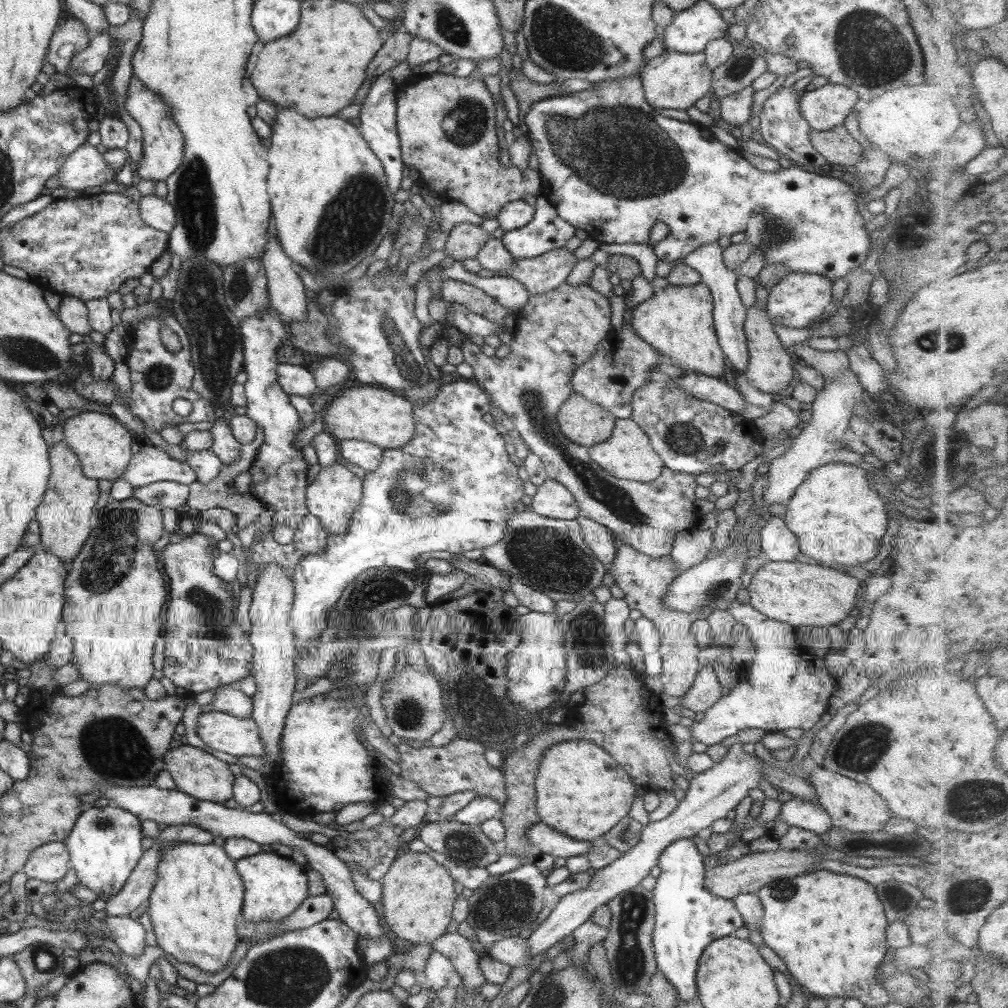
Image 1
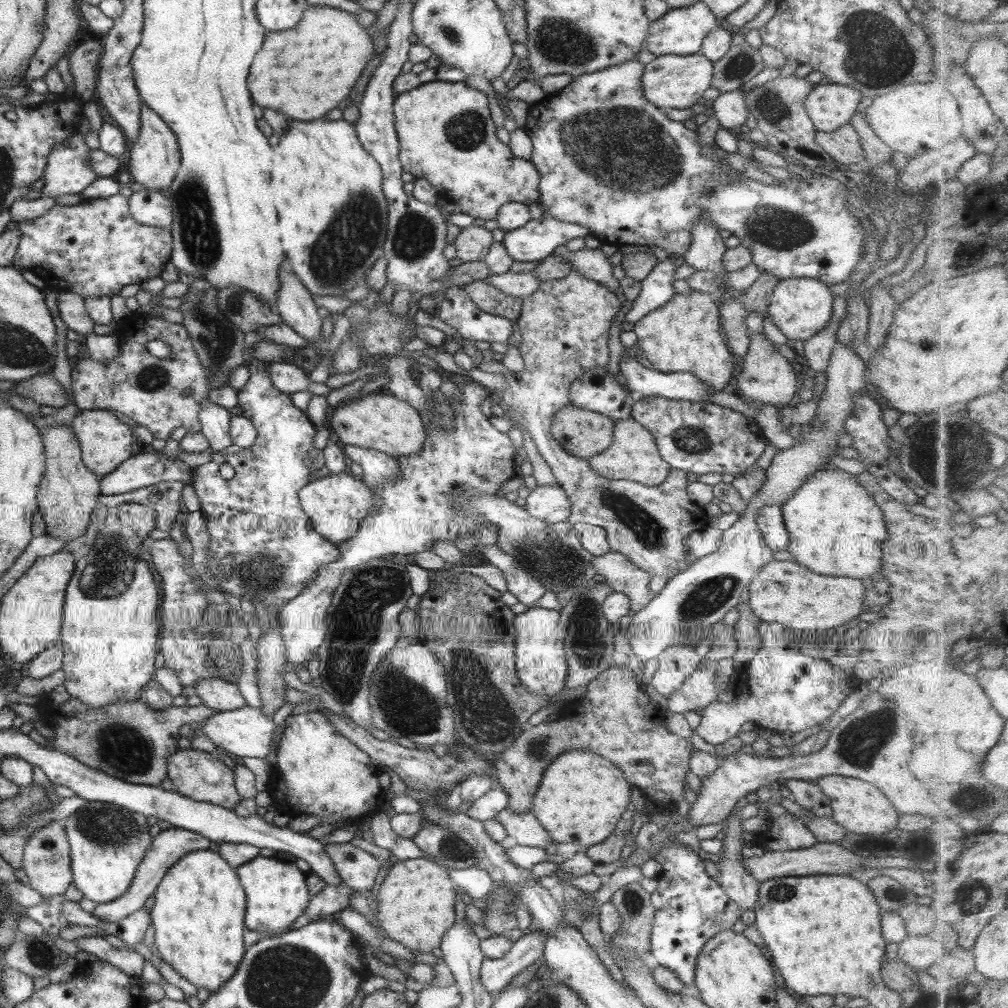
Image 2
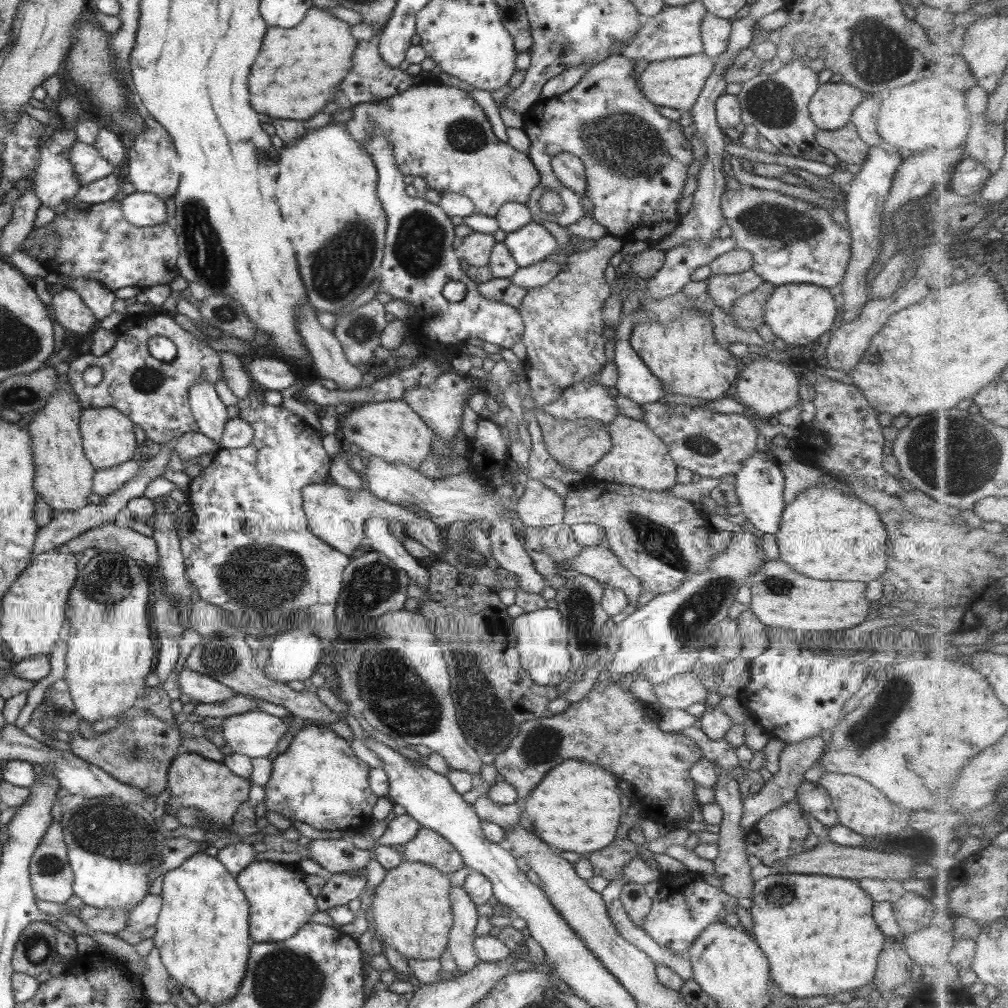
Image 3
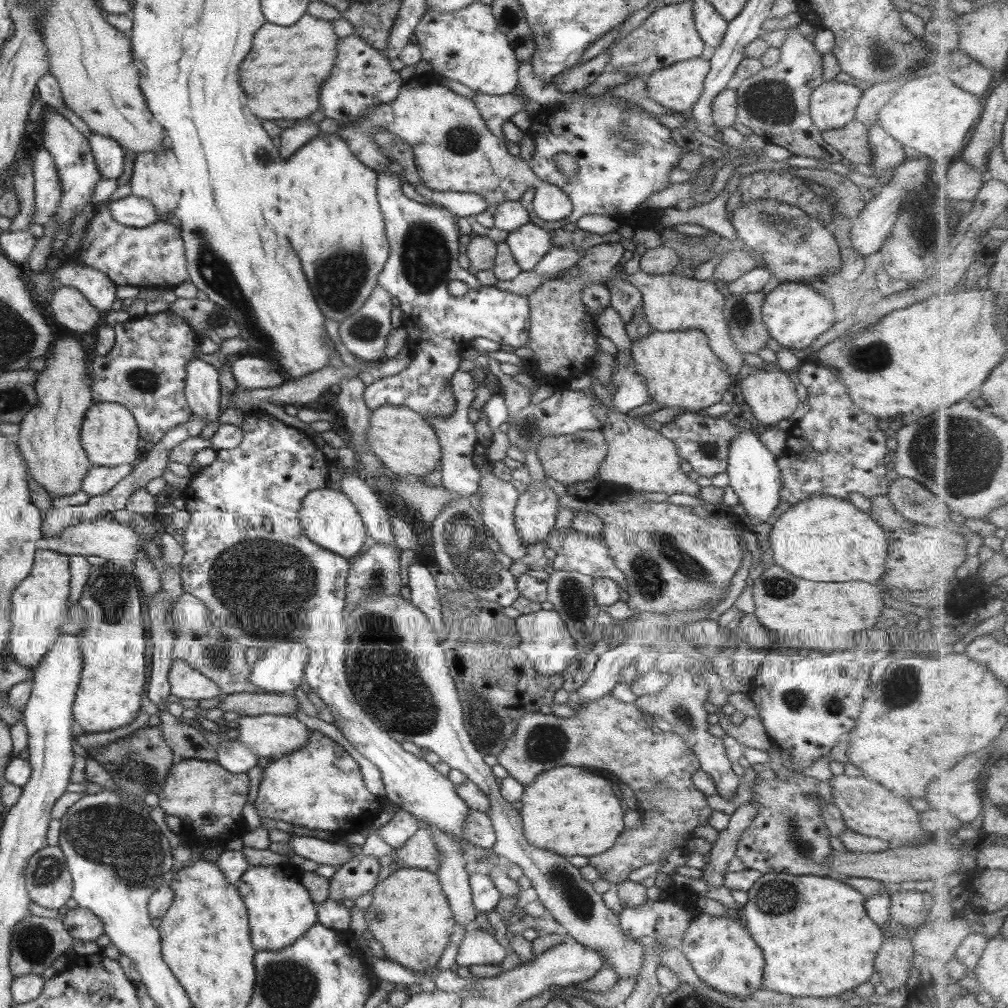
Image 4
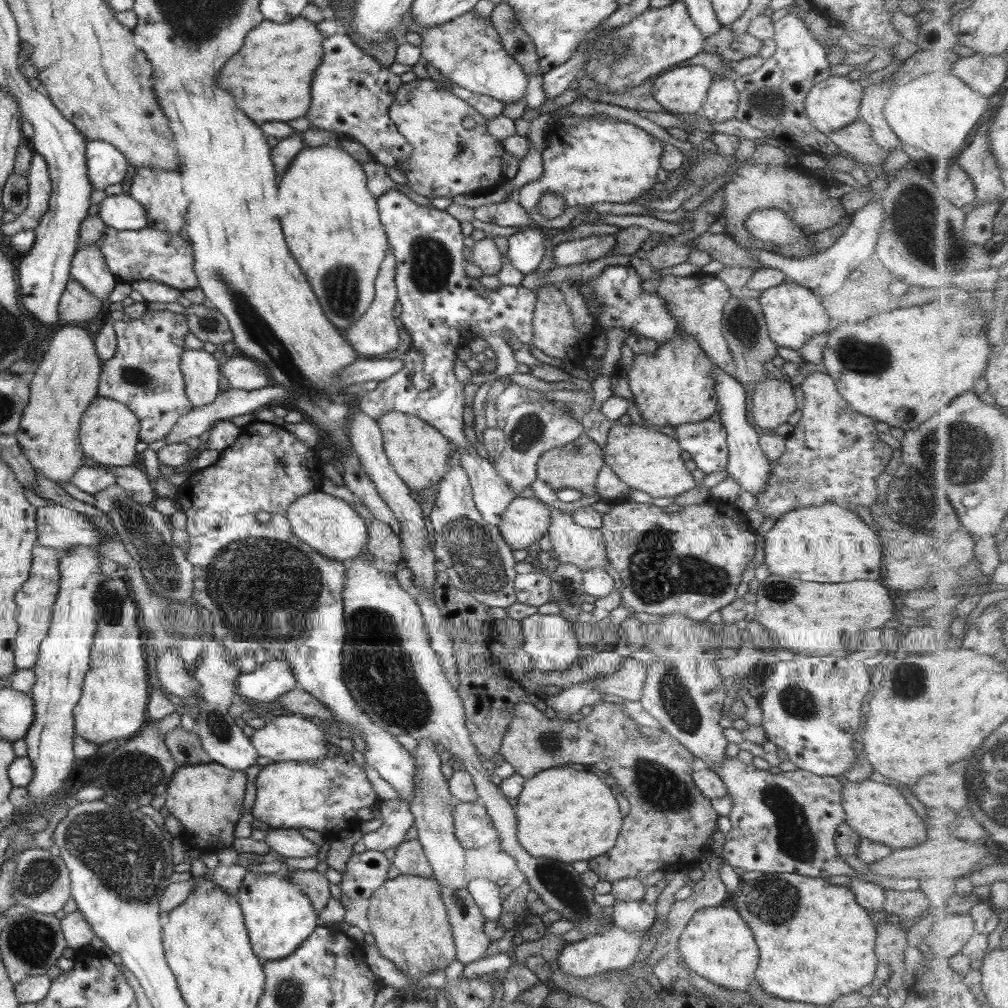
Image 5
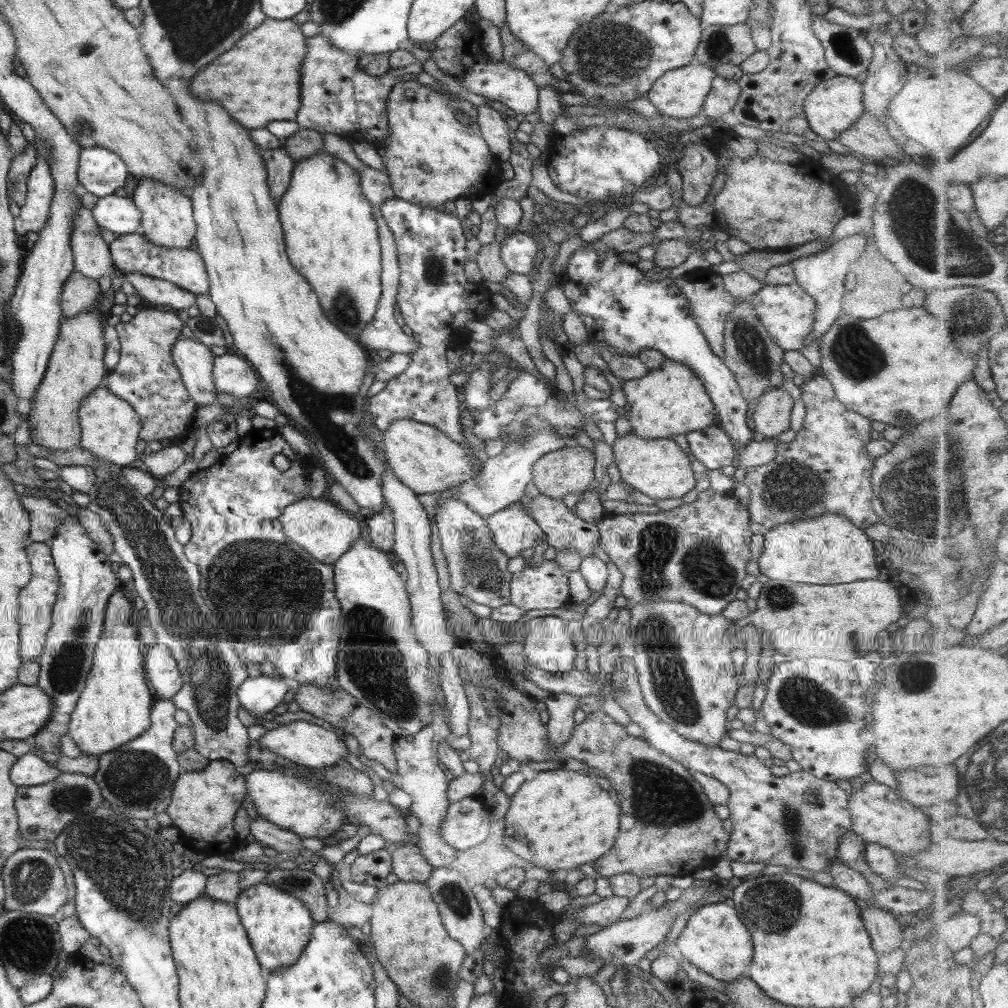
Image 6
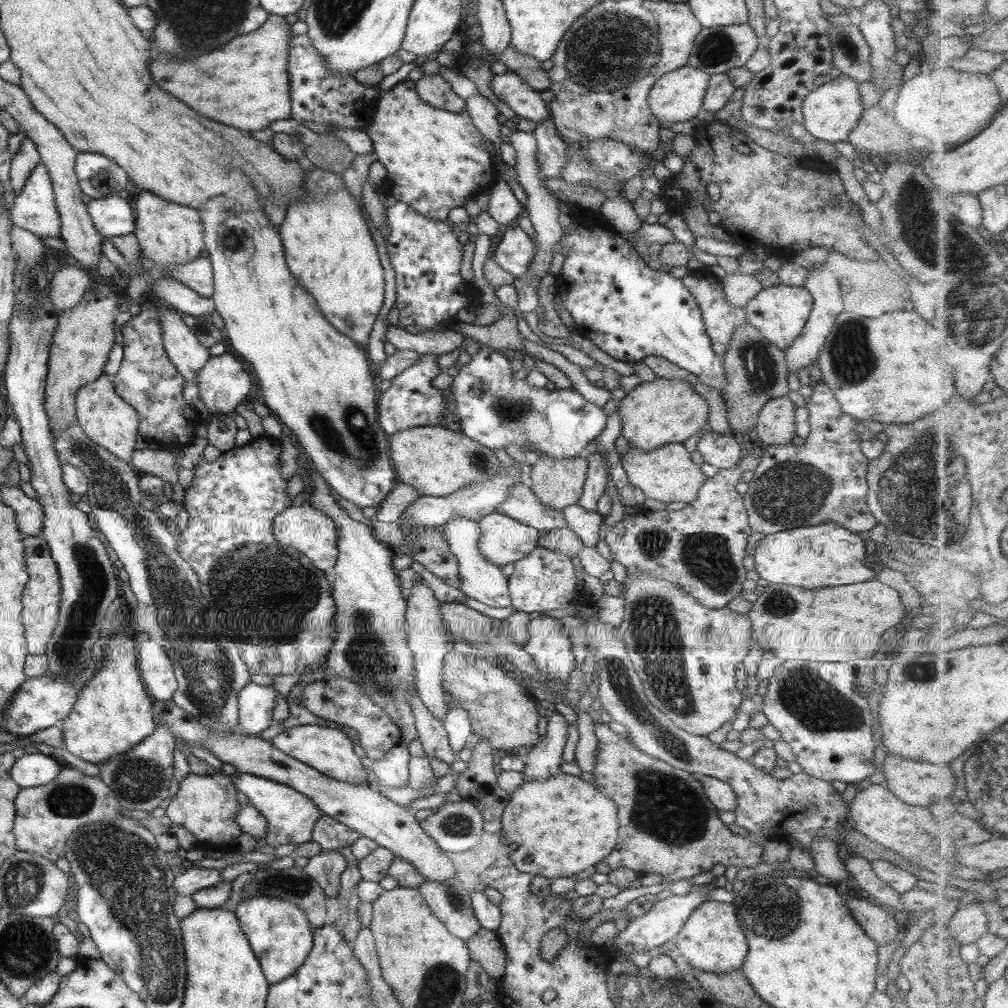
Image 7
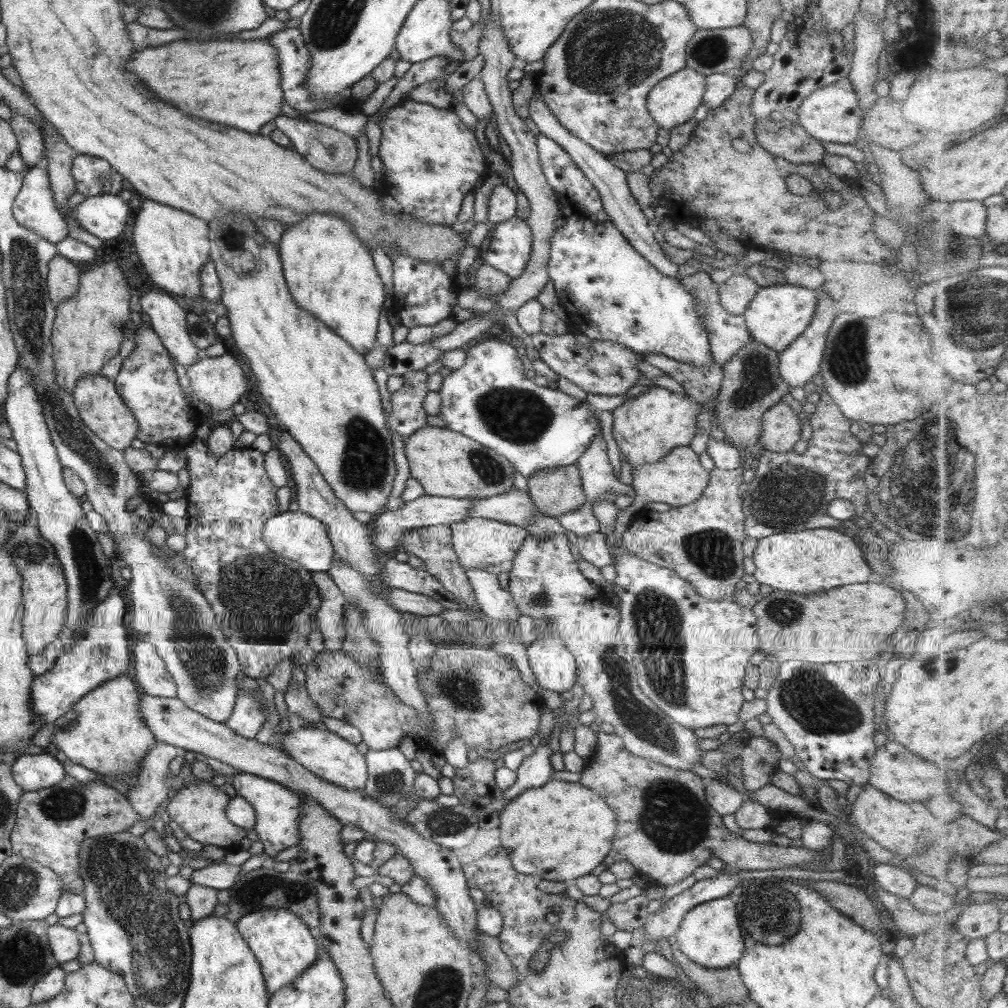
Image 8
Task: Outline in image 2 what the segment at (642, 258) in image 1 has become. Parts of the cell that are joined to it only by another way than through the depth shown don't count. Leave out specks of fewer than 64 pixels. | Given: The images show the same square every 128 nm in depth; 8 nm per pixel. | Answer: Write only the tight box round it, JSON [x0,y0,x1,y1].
[624,256,678,324]

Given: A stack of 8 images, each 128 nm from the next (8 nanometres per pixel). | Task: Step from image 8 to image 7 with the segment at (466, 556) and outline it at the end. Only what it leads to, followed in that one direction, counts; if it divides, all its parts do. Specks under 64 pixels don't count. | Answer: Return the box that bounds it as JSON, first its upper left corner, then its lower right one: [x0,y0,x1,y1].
[477,511,539,567]

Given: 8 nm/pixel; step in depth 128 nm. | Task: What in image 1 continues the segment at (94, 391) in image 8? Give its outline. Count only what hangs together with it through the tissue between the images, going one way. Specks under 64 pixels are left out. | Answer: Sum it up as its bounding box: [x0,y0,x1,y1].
[62,411,136,481]

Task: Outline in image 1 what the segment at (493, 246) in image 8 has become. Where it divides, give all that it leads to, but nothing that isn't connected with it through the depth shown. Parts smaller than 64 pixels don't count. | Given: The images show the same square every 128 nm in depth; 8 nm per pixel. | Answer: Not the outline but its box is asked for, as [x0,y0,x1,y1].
[500,196,575,259]

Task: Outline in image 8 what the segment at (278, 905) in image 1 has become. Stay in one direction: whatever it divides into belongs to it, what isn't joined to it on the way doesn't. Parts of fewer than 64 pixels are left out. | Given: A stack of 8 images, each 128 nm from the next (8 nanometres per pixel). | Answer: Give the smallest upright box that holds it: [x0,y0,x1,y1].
[235,908,317,997]

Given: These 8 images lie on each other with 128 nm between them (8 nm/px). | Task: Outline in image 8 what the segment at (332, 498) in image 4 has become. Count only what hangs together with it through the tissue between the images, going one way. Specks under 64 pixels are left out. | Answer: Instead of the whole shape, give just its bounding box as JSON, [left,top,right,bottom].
[263,511,334,572]

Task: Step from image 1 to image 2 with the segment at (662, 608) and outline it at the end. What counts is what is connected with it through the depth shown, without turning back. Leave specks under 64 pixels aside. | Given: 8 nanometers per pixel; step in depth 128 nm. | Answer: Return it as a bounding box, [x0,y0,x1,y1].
[591,550,699,698]

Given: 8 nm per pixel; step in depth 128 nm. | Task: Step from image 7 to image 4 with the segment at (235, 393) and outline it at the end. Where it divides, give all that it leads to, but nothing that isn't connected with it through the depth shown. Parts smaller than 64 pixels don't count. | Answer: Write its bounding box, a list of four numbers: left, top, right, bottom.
[228,356,285,390]

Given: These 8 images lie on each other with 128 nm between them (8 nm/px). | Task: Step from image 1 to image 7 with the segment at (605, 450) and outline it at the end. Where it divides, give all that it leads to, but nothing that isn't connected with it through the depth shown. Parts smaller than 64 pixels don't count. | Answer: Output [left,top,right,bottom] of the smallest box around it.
[619,443,706,503]

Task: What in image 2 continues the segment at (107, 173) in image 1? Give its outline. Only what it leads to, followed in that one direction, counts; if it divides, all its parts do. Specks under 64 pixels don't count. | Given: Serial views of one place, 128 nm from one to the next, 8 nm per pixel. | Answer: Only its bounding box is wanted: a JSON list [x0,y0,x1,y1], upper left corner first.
[41,133,97,198]

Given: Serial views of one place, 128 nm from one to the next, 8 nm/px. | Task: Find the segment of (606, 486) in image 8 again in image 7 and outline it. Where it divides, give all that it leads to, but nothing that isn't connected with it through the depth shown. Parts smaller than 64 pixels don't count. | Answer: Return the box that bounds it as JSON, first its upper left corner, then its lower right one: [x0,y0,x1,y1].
[576,453,607,512]

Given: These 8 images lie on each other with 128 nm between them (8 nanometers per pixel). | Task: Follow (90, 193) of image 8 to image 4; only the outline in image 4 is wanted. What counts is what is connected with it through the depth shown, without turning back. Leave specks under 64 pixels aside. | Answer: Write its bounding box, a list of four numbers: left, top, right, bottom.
[88,133,123,179]

